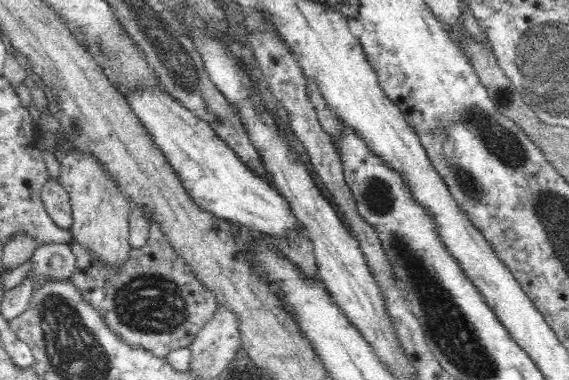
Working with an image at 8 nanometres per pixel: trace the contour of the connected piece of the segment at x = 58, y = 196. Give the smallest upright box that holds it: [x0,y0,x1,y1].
[41,178,73,230]

